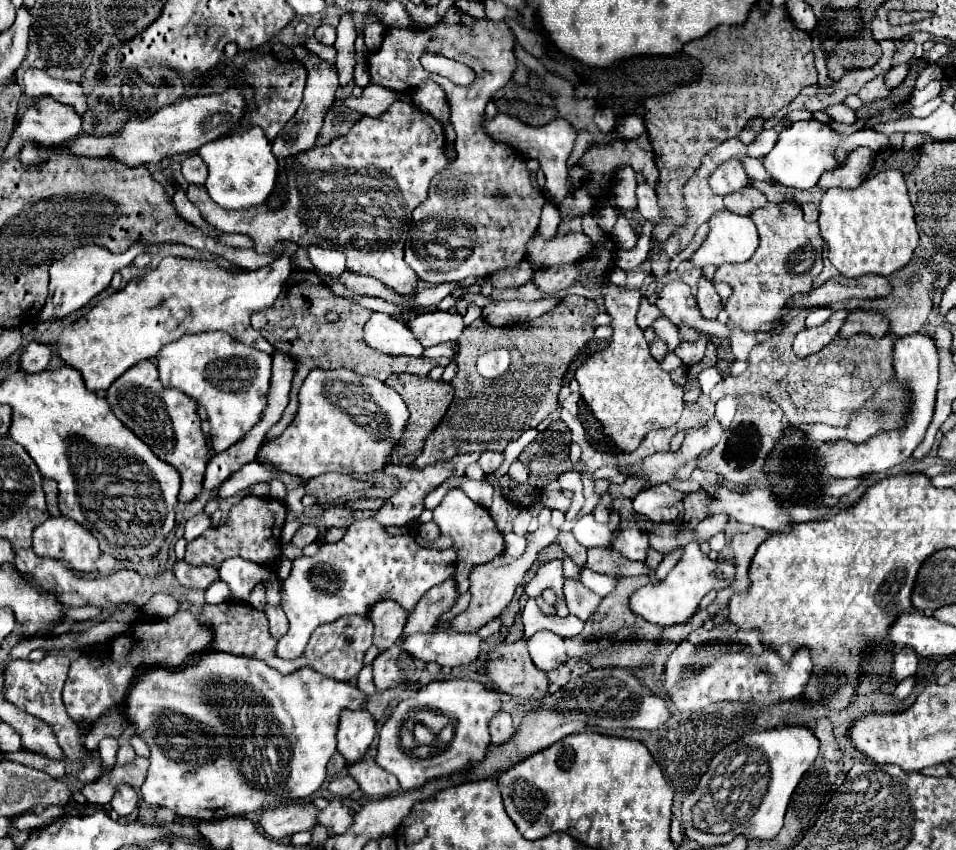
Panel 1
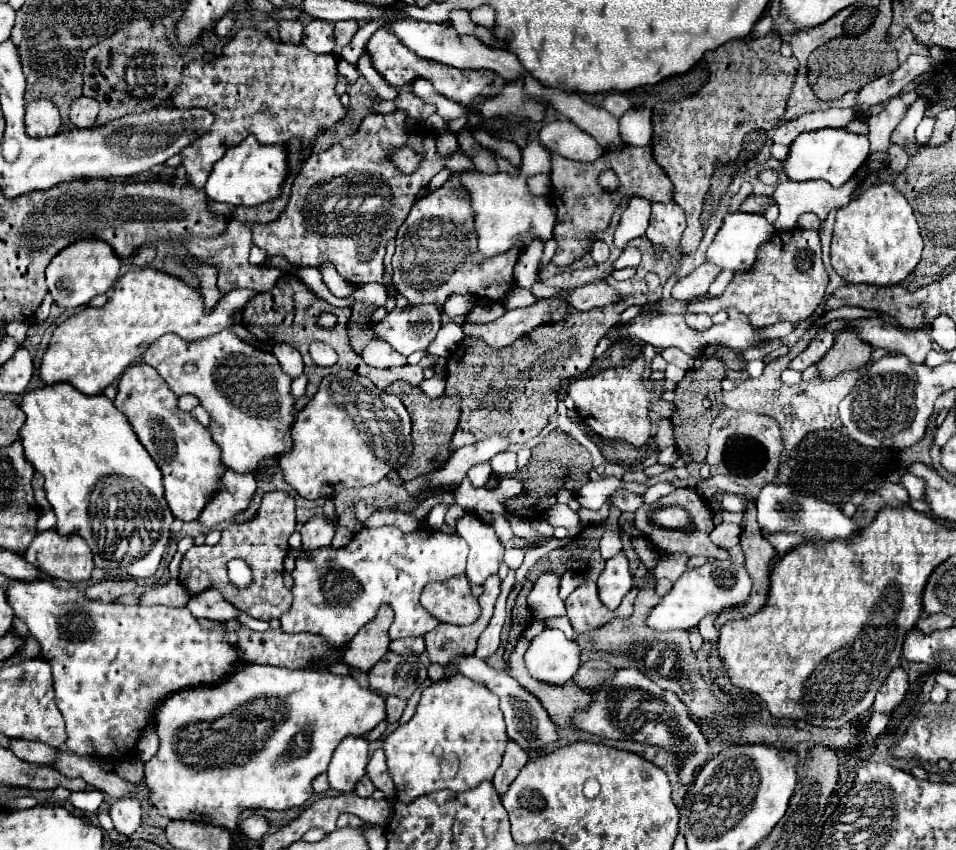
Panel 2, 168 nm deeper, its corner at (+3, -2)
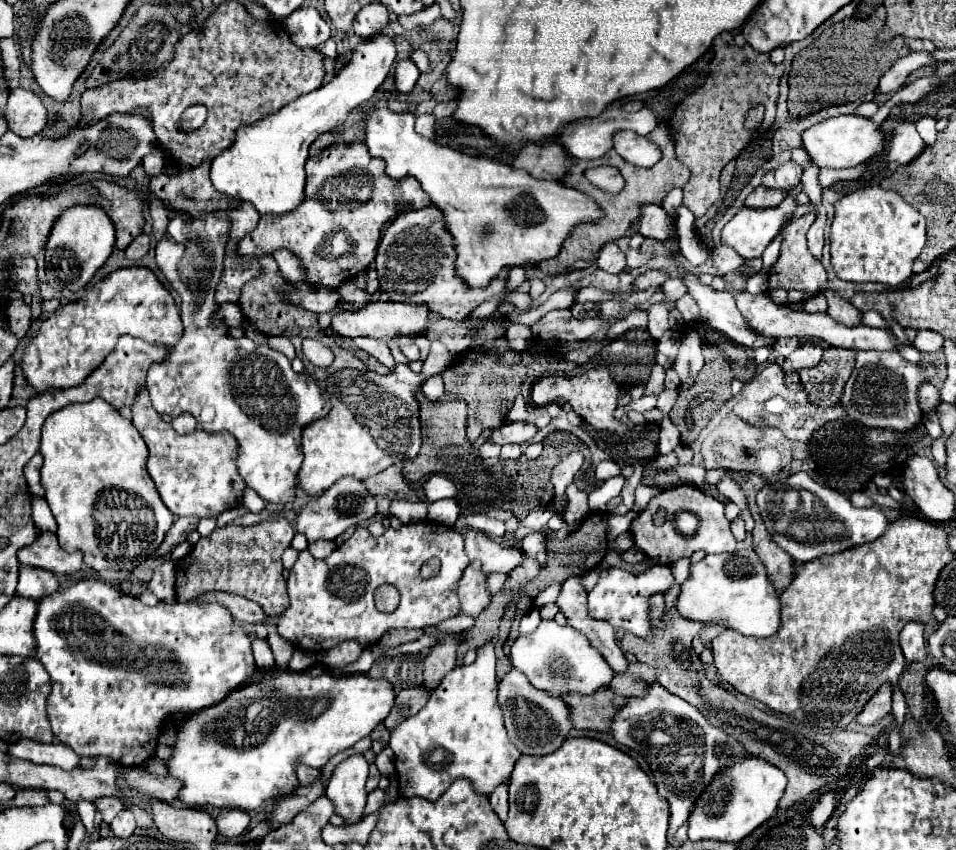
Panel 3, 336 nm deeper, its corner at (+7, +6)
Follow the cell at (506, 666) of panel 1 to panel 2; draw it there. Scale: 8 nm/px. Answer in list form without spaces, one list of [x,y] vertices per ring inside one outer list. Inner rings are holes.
[[[521,637],[511,659],[509,659],[509,673],[527,689],[531,691],[541,703],[543,707],[547,709],[549,717],[555,721],[555,725],[559,727],[573,727],[571,723],[571,717],[575,715],[575,711],[581,711],[585,707],[589,707],[589,703],[593,701],[589,691],[581,689],[579,685],[571,683],[571,685],[565,685],[565,687],[553,687],[553,685],[545,685],[537,679],[533,679],[527,669],[525,669],[525,663],[523,663],[523,653],[527,651],[527,639]]]

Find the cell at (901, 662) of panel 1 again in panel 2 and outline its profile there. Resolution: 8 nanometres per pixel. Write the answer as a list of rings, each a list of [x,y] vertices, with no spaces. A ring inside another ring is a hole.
[[[897,667],[889,677],[887,681],[881,685],[877,697],[875,697],[875,703],[873,703],[873,711],[875,713],[891,713],[905,697],[907,693],[907,687],[909,687],[909,681],[907,681],[907,673],[903,667]]]

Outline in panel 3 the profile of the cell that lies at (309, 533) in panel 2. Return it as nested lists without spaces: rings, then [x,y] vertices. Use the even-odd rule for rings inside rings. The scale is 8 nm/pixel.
[[[339,479],[331,489],[327,489],[323,495],[311,499],[299,513],[297,519],[297,531],[307,537],[307,541],[317,539],[329,539],[335,541],[347,527],[361,525],[365,519],[373,517],[377,513],[377,503],[373,495],[365,489],[363,481],[359,479]]]

